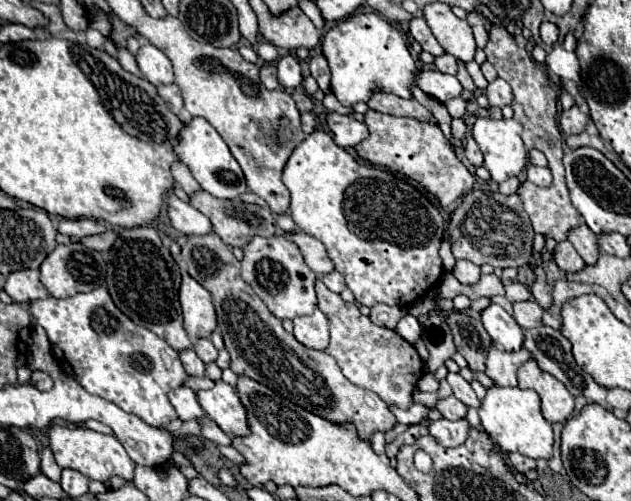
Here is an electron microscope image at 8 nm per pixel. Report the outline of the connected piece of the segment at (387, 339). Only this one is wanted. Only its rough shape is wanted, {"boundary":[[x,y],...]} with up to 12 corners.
{"boundary":[[317,276],[335,358],[349,382],[409,408],[423,360]]}

